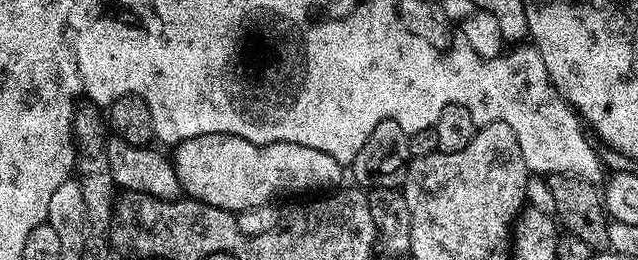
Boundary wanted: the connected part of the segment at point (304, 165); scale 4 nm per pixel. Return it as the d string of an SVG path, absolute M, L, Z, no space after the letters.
M211 133L176 144L171 158L182 192L200 203L240 213L268 207L280 195L301 195L304 191L329 193L340 188L343 165L323 149L294 143L252 143L243 137Z

